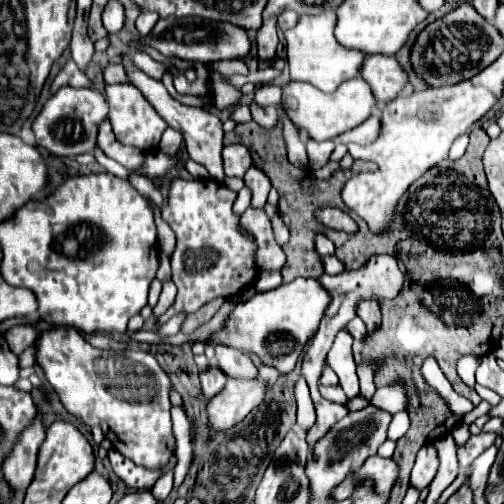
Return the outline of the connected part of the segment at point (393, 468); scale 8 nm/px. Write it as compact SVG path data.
M374 455L356 473L356 479L360 477L372 477L378 485L378 493L388 495L398 479L398 465L394 459L382 459L380 455Z

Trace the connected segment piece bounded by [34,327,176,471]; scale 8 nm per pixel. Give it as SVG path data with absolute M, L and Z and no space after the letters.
M68 327L42 331L34 347L36 363L44 369L68 413L80 417L88 427L98 425L114 449L136 465L150 471L168 465L176 449L168 399L172 383L150 353L96 349L76 329Z

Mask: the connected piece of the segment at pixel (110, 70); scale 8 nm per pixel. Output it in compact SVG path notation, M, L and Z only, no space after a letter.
M108 65L104 69L104 81L106 83L124 83L128 79L126 79L126 73L124 73L122 65Z

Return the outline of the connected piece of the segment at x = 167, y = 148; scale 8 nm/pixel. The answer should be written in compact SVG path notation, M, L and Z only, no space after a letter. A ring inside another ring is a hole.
M168 127L168 129L164 131L164 135L162 135L160 151L168 153L168 155L176 155L176 153L180 151L180 147L182 147L182 141L184 141L182 133L176 131L176 129L170 129L170 127Z

